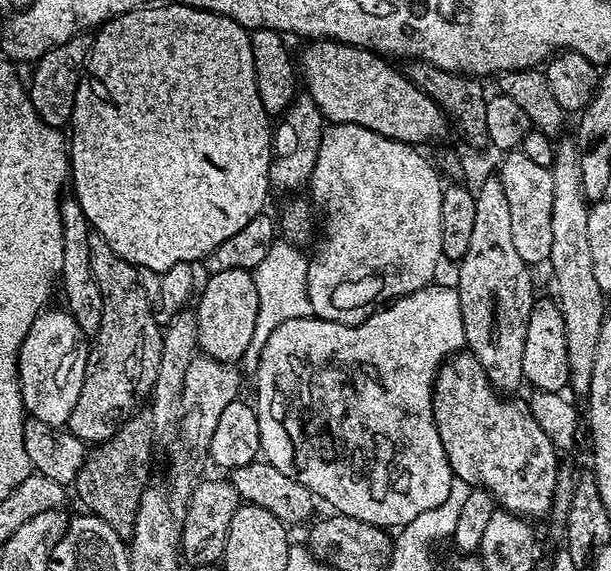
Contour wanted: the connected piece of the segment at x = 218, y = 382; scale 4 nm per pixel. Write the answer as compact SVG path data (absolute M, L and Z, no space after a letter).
M196 354L192 362L184 370L184 384L182 386L182 399L180 401L180 425L182 424L182 441L179 442L178 448L187 456L188 459L194 460L197 456L205 457L207 455L212 430L216 430L216 422L220 422L220 414L228 407L228 402L239 399L240 392L238 387L241 386L242 380L238 377L238 372L233 363L225 364L219 360L214 360L210 356Z

